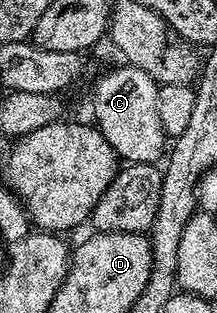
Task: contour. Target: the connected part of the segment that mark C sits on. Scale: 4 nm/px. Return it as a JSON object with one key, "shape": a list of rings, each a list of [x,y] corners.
{"shape":[[[120,65],[114,71],[109,71],[93,87],[93,115],[97,130],[103,133],[107,145],[116,153],[118,160],[130,163],[156,164],[157,158],[167,151],[167,136],[163,129],[163,121],[159,121],[159,105],[157,104],[157,88],[159,84],[143,69]]]}

